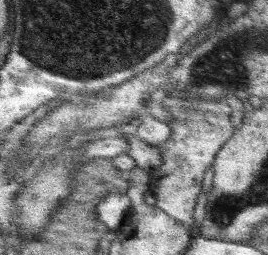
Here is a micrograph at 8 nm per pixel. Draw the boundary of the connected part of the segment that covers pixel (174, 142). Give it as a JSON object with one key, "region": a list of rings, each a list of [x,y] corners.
{"region":[[[163,96],[160,101],[164,111],[170,113],[166,123],[171,127],[168,141],[156,145],[162,153],[162,161],[150,175],[149,191],[155,197],[155,205],[162,212],[184,224],[190,231],[196,203],[206,170],[213,166],[214,159],[235,127],[230,122],[232,109],[225,100],[182,100],[180,96]]]}

